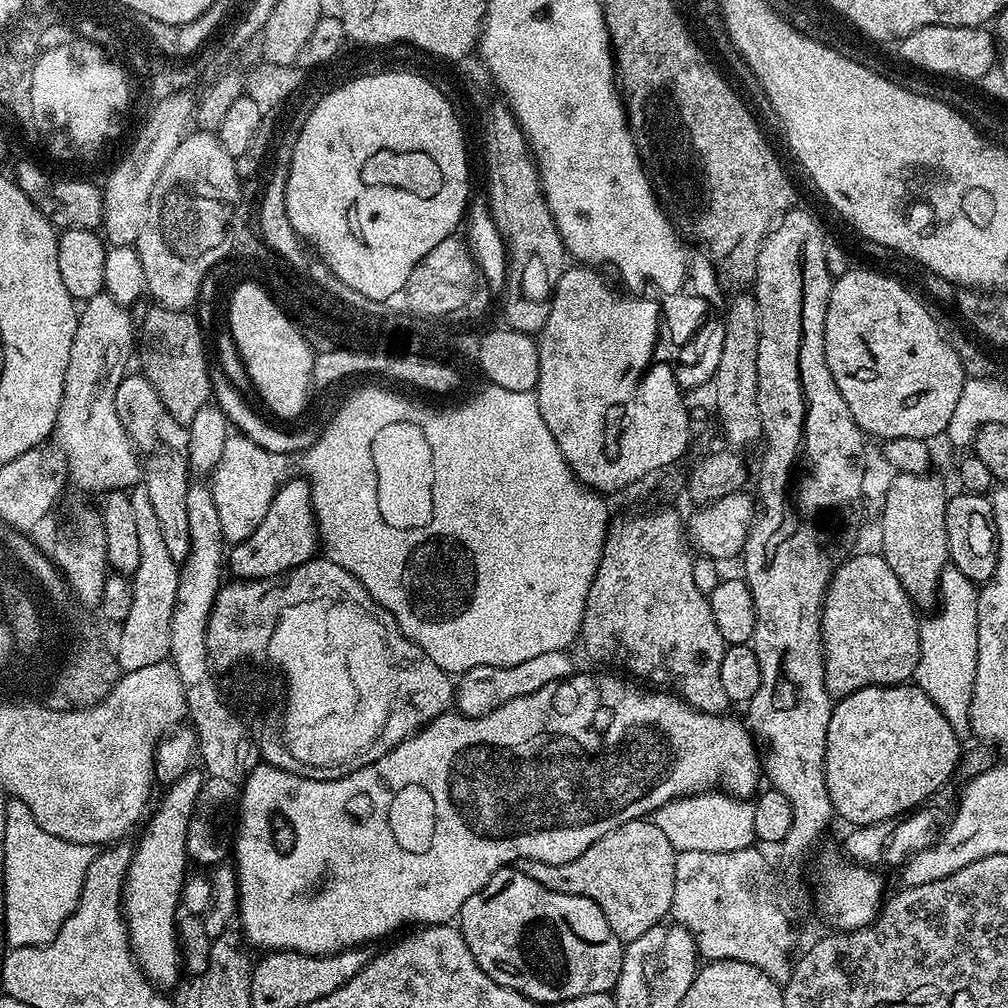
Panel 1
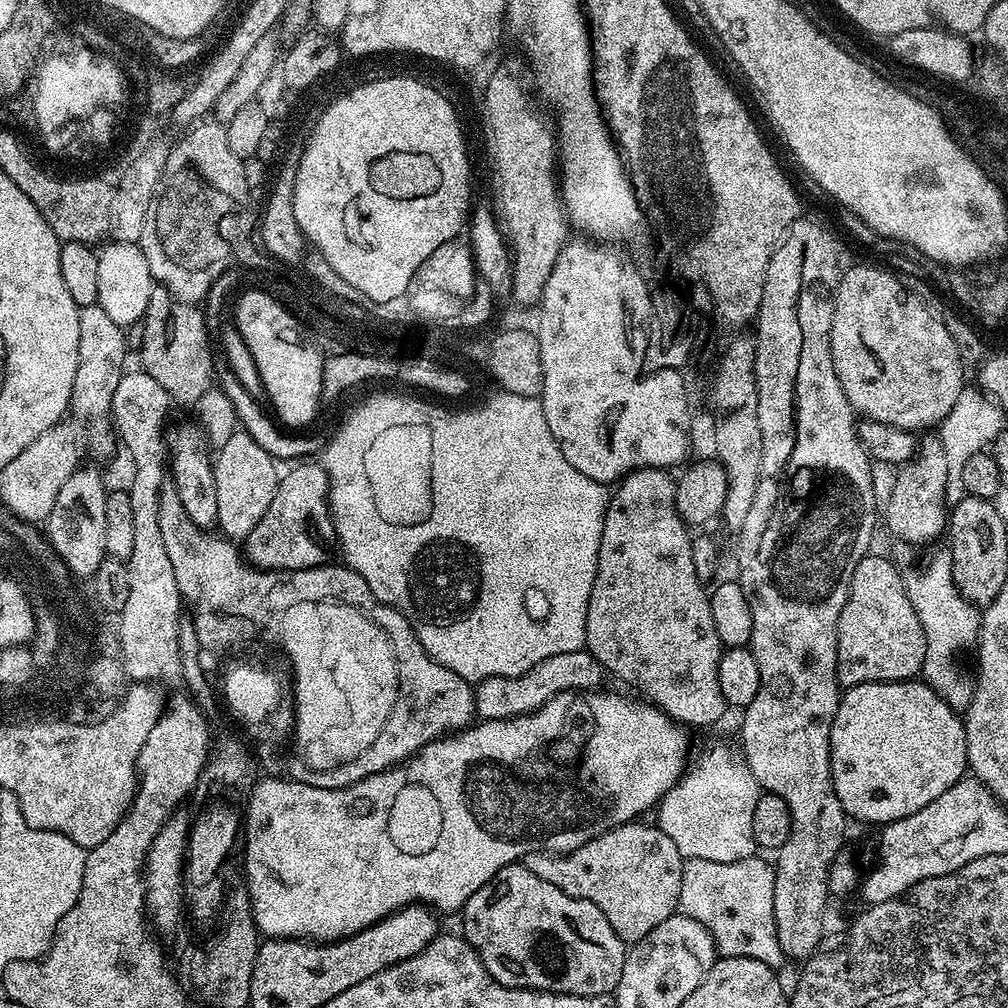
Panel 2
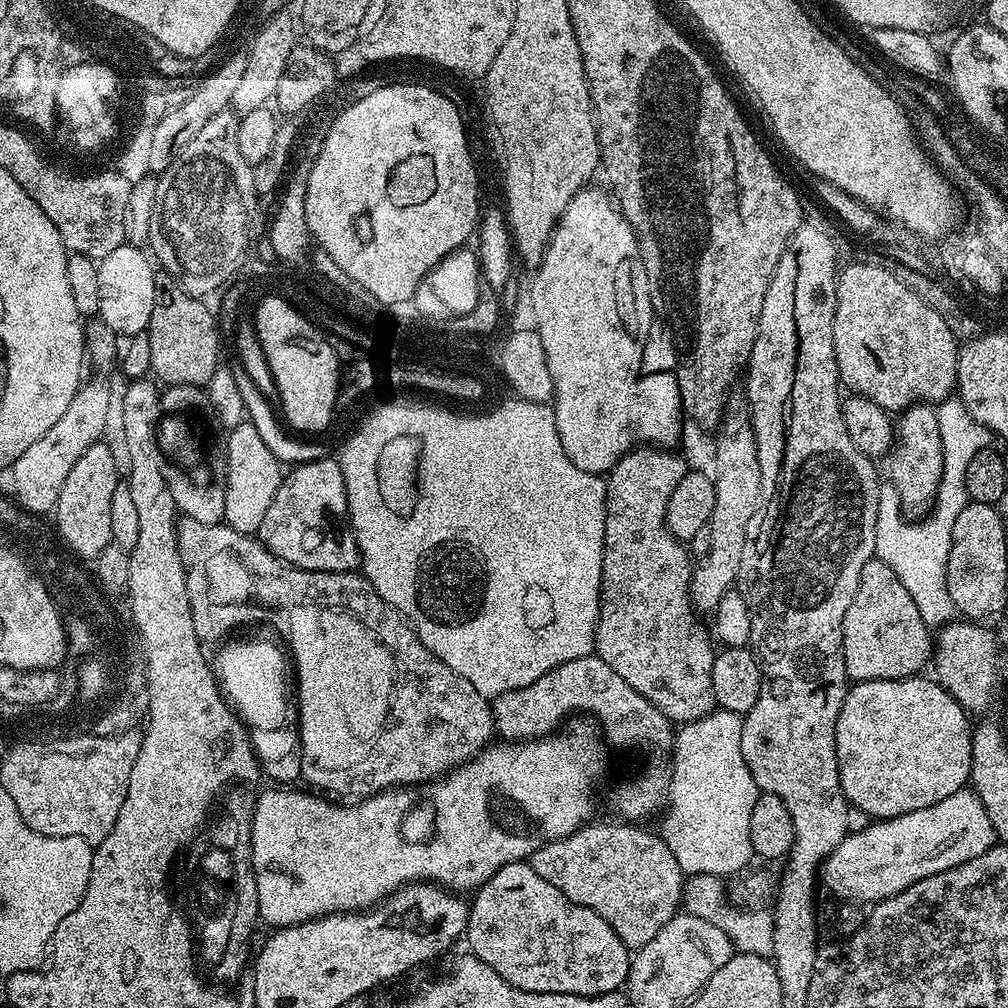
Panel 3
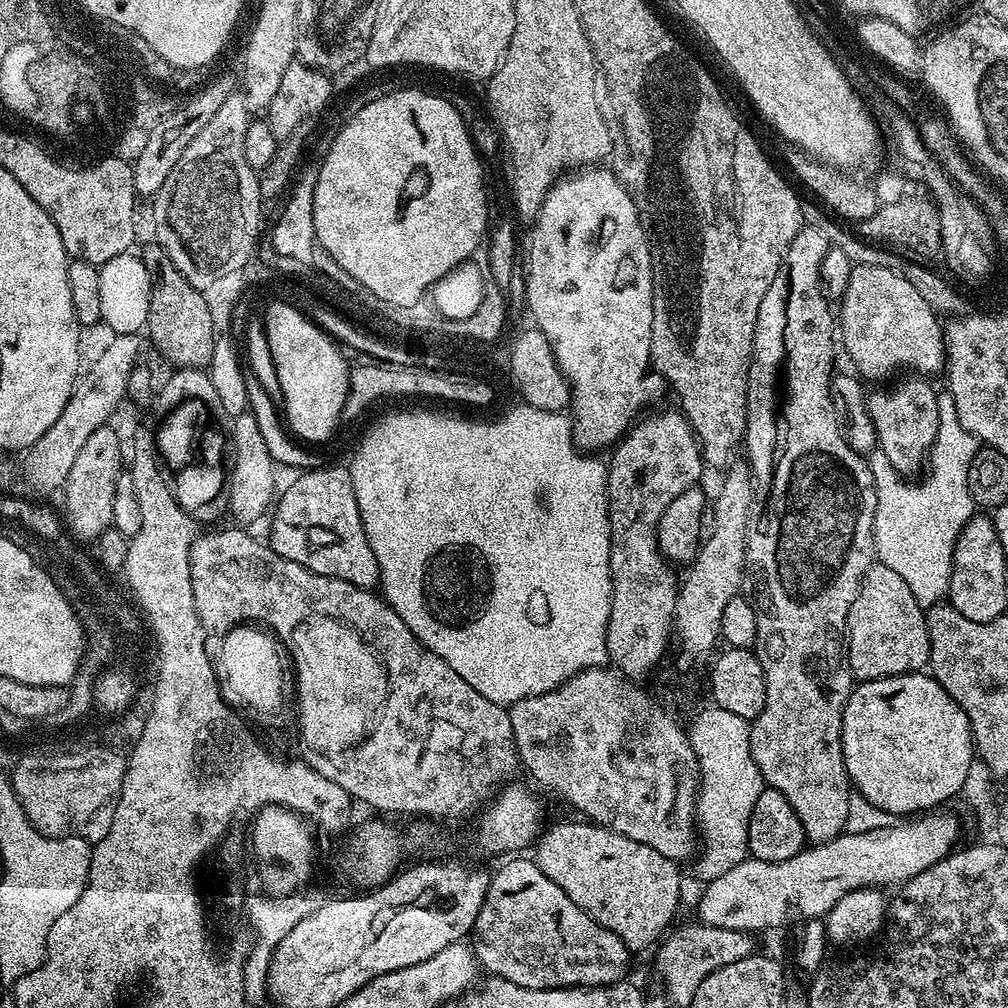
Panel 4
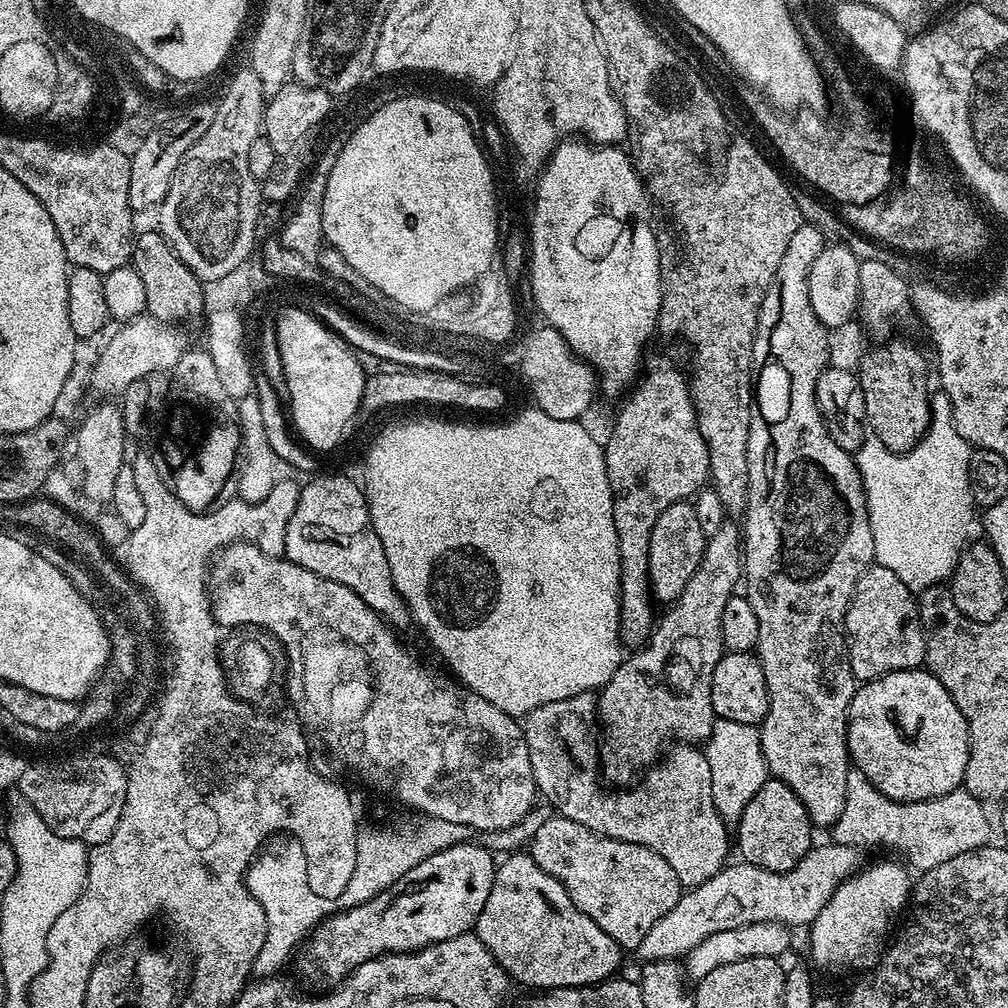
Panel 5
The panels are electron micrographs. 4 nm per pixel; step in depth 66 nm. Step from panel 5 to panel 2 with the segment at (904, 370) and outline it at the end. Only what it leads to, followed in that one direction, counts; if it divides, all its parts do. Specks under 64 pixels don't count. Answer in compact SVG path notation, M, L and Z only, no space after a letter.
M924 434L919 437L917 446L916 446L916 455L912 457L911 460L908 461L907 464L901 464L899 467L895 469L896 477L892 480L892 489L888 492L888 505L883 505L882 508L882 520L888 523L888 528L893 532L894 535L897 536L900 540L905 540L908 544L928 544L931 540L936 540L945 535L946 525L948 522L948 513L950 511L949 505L946 503L948 495L946 494L946 486L948 485L948 467L946 466L946 450L944 449L943 439L939 435L936 436L928 436L932 434Z

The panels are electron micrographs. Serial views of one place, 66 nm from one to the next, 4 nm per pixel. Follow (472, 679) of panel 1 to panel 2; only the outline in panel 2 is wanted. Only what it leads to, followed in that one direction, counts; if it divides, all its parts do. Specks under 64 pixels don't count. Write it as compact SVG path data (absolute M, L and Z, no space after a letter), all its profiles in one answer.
M587 650L570 654L554 654L554 658L546 658L542 662L538 662L538 666L534 666L521 676L495 676L479 681L474 688L476 716L480 720L509 720L511 716L527 716L539 710L550 698L563 692L587 692L599 689L601 687L600 679L605 679L605 676L606 673L600 663Z

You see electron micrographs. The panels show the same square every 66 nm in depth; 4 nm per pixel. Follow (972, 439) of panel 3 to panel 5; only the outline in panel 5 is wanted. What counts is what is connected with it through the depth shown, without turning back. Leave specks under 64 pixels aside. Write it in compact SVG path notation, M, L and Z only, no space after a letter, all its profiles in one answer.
M942 391L930 396L932 421L928 433L908 452L892 452L875 438L865 439L856 449L856 468L864 483L870 534L874 538L874 560L886 570L894 570L913 594L924 592L935 584L951 581L956 563L973 539L972 527L978 524L978 509L970 494L970 458L973 447L958 434L952 417L950 398Z

